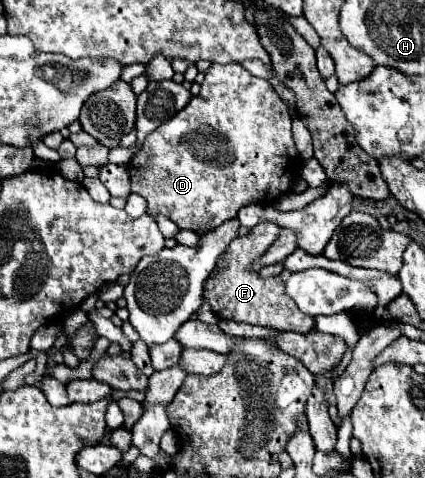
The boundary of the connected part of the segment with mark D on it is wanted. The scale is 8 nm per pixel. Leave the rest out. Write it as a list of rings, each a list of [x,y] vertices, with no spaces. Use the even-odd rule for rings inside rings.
[[[211,64],[211,68],[205,72],[205,80],[201,84],[199,94],[193,96],[189,100],[189,106],[185,106],[181,112],[177,112],[175,118],[161,124],[153,134],[149,134],[145,138],[143,148],[131,158],[127,168],[129,168],[129,174],[131,174],[131,192],[135,192],[135,194],[139,194],[147,200],[147,212],[149,214],[163,214],[169,220],[173,220],[179,228],[199,232],[199,230],[213,230],[219,224],[235,218],[241,206],[247,206],[247,204],[267,206],[267,204],[277,202],[279,196],[285,194],[291,188],[291,182],[295,182],[295,178],[297,178],[297,158],[299,158],[299,152],[297,152],[297,148],[293,144],[293,138],[291,138],[289,108],[281,102],[281,98],[275,94],[271,84],[265,82],[263,78],[255,78],[241,64]]]

